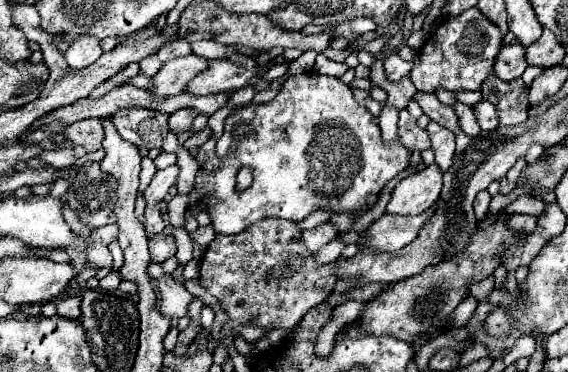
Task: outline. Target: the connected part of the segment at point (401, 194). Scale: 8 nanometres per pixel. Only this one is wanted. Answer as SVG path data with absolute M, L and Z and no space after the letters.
M437 164L427 166L423 172L417 172L409 178L403 178L387 204L387 214L421 214L433 202L437 202L441 192L441 170Z

